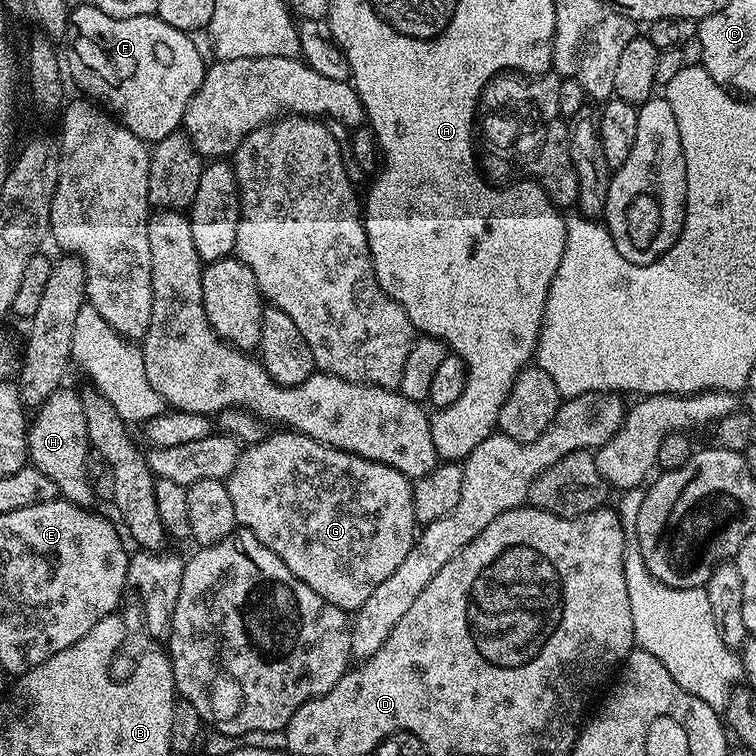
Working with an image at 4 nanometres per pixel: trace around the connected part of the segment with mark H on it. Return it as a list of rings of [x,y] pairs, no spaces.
[[[62,386],[35,409],[28,425],[28,459],[31,467],[42,470],[56,484],[63,499],[80,508],[91,509],[97,503],[88,474],[90,445],[86,430],[86,410],[81,393]]]

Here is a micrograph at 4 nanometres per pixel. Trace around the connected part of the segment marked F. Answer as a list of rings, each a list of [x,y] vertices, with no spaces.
[[[80,4],[77,8],[73,7],[68,13],[68,23],[66,25],[68,31],[68,44],[72,47],[72,53],[69,54],[68,60],[66,56],[66,68],[72,71],[72,80],[81,88],[85,97],[91,98],[99,107],[107,110],[119,123],[123,124],[126,130],[133,132],[139,140],[145,142],[155,142],[166,138],[171,132],[177,131],[183,125],[184,115],[190,106],[190,102],[194,98],[194,94],[202,86],[202,78],[206,71],[206,59],[200,53],[200,48],[195,44],[193,37],[182,30],[174,30],[174,26],[170,26],[166,22],[162,22],[159,16],[155,14],[145,14],[143,16],[135,16],[134,18],[110,18],[110,14],[106,14],[103,7],[92,4]]]

